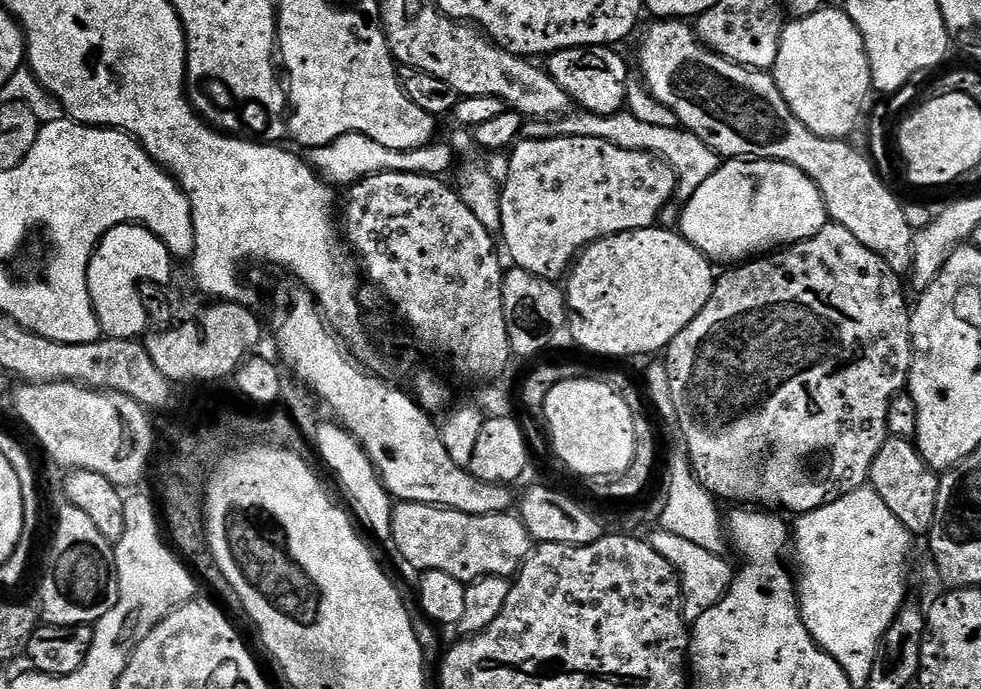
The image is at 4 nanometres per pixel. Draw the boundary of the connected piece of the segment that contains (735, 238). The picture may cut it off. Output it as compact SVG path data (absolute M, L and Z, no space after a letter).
M729 159L721 163L720 169L710 174L710 178L706 178L706 182L702 182L702 186L698 186L698 190L694 190L694 194L683 203L678 221L680 235L686 237L702 255L723 266L735 266L749 258L808 240L826 223L824 199L817 184L801 168L781 164L778 160Z

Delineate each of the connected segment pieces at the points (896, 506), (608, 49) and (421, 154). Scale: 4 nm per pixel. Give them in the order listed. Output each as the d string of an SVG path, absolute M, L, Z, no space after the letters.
M889 435L888 440L878 450L868 475L870 486L890 506L890 514L902 522L913 537L927 537L936 519L936 503L940 489L940 476L937 469L928 467L919 448L911 439Z
M591 44L581 48L563 48L547 57L546 70L577 109L609 116L625 111L628 100L628 64L616 53L615 47Z
M351 132L334 138L334 142L326 146L311 149L306 159L325 180L333 185L351 186L356 181L364 180L379 172L422 172L428 176L443 177L444 171L458 160L458 156L448 142L442 142L442 144L433 142L424 148L411 148L410 150L390 150L379 142L374 142L374 138L366 138L366 134Z

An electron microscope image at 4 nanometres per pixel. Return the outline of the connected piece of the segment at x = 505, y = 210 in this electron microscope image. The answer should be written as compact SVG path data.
M521 138L516 141L510 155L508 177L505 180L503 178L500 188L501 228L498 236L502 241L503 251L506 256L508 251L515 267L543 280L559 281L569 271L576 257L603 236L653 227L660 219L661 210L673 203L678 192L676 172L662 157L655 156L652 152L622 150L614 146L614 142L606 142L602 138Z

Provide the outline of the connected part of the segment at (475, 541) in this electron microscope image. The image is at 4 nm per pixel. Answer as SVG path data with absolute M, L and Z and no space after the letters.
M407 502L397 503L392 509L391 543L396 544L401 558L415 570L446 570L446 574L454 574L454 578L465 582L480 580L483 576L515 577L534 547L532 536L519 515L466 514L436 504Z

